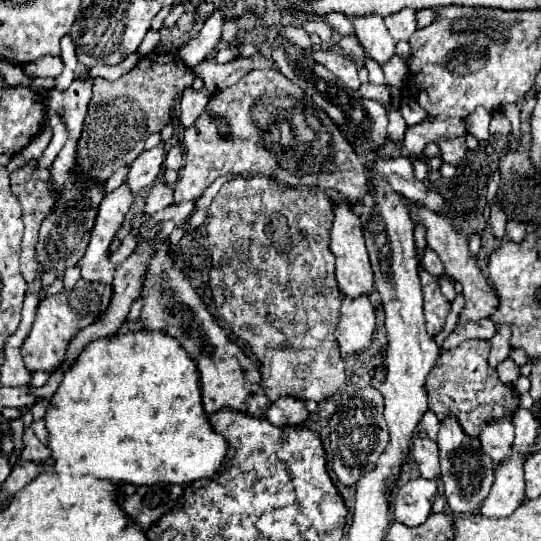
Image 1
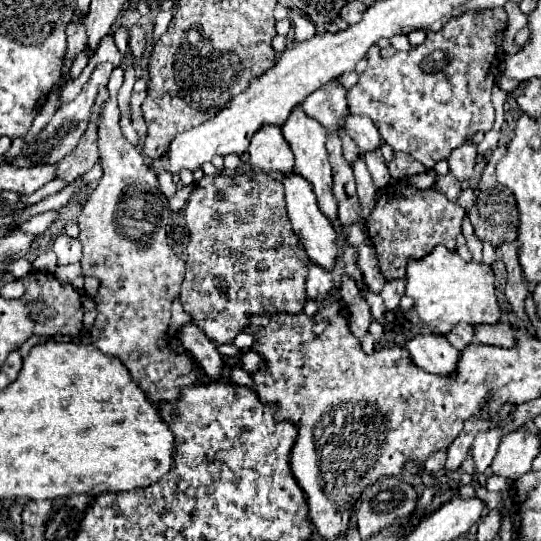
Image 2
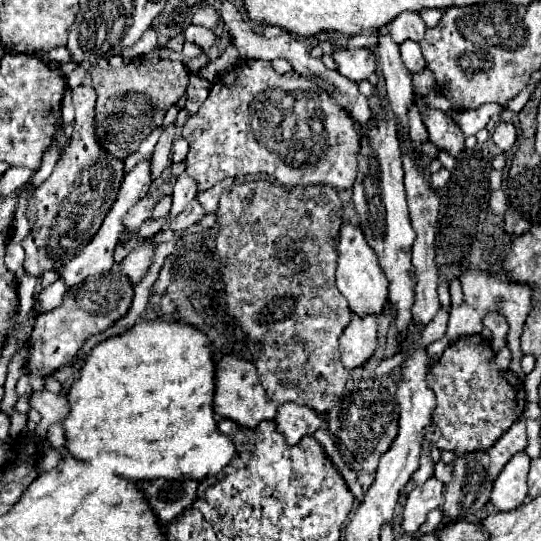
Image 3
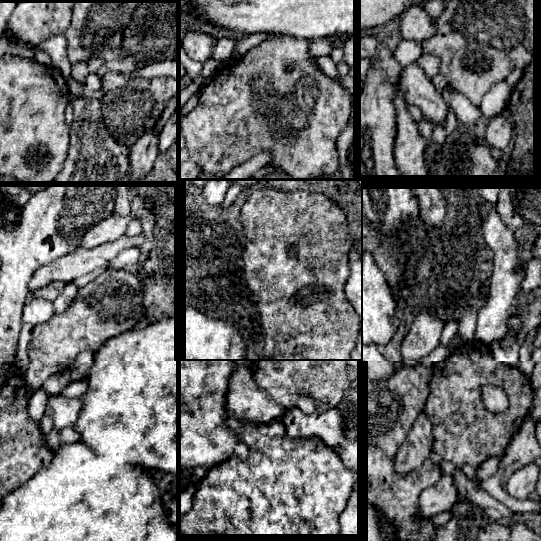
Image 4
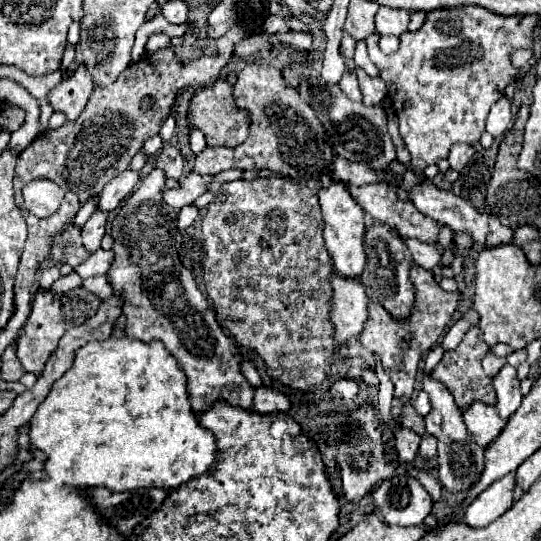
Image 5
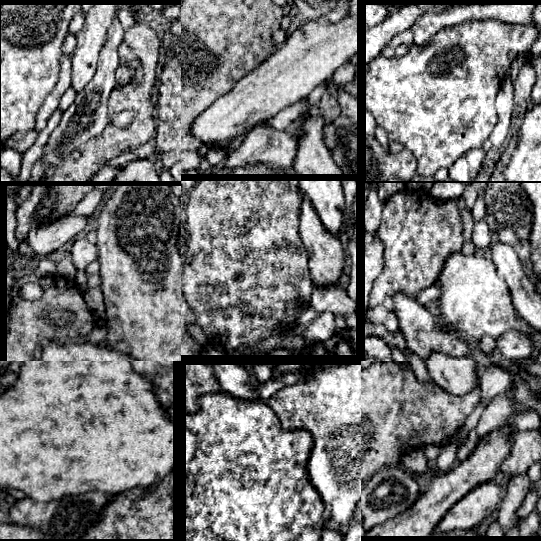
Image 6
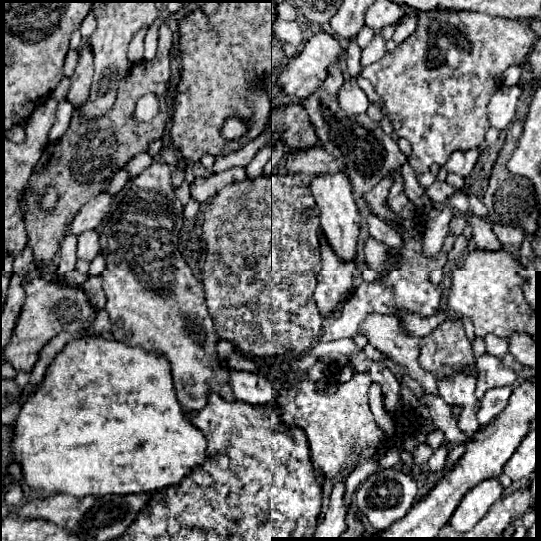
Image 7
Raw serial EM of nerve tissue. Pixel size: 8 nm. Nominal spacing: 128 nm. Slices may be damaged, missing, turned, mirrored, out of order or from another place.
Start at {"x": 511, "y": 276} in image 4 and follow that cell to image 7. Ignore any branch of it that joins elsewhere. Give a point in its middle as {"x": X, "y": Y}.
{"x": 490, "y": 374}

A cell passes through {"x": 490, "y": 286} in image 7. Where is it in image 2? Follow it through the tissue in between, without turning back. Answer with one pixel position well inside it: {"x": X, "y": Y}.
{"x": 445, "y": 290}

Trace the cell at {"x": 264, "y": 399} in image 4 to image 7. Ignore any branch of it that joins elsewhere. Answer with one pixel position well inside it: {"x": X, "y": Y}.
{"x": 155, "y": 302}

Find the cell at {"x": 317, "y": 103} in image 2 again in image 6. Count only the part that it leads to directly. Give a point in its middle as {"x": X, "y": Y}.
{"x": 286, "y": 117}

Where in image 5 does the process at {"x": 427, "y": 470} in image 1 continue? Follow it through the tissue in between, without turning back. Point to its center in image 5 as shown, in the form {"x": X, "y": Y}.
{"x": 410, "y": 418}

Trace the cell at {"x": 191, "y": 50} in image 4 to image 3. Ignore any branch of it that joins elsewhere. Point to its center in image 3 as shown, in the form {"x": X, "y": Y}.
{"x": 200, "y": 36}

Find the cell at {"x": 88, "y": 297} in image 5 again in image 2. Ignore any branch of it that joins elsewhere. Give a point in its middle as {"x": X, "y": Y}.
{"x": 49, "y": 308}

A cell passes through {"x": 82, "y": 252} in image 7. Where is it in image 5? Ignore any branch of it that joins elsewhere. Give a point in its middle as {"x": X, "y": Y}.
{"x": 93, "y": 232}

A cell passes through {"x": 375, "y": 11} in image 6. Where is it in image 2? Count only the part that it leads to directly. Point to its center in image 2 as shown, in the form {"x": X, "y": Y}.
{"x": 352, "y": 13}

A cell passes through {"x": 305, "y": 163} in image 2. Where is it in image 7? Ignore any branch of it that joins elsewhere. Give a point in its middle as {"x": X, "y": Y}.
{"x": 339, "y": 216}

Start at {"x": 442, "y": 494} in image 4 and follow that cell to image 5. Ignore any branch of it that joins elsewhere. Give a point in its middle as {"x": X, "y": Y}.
{"x": 402, "y": 501}

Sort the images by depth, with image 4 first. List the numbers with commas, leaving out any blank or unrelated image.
4, 3, 1, 5, 7, 6, 2

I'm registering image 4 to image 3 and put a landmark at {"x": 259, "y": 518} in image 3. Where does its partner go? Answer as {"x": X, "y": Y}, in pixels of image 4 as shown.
{"x": 255, "y": 510}

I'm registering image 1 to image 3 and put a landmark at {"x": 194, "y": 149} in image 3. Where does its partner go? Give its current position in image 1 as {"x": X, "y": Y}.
{"x": 194, "y": 149}

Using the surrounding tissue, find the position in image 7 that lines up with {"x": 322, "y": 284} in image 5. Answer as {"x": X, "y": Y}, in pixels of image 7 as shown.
{"x": 315, "y": 280}

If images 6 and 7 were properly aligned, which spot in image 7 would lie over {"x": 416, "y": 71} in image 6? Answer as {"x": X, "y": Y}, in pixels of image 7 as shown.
{"x": 412, "y": 67}

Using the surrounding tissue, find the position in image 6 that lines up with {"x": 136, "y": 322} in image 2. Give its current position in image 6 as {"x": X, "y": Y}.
{"x": 143, "y": 327}

